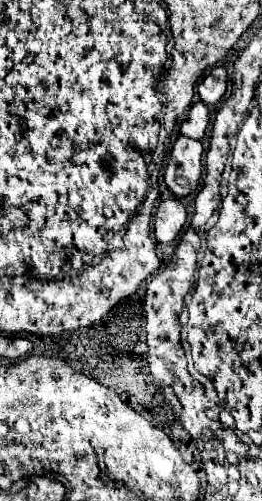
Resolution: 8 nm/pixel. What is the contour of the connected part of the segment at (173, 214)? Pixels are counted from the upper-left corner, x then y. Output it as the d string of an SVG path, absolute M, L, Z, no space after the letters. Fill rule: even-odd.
M169 197L169 199L161 201L155 211L155 223L153 223L157 241L159 243L175 241L175 237L179 235L179 231L185 225L185 219L187 219L187 213L179 199Z

